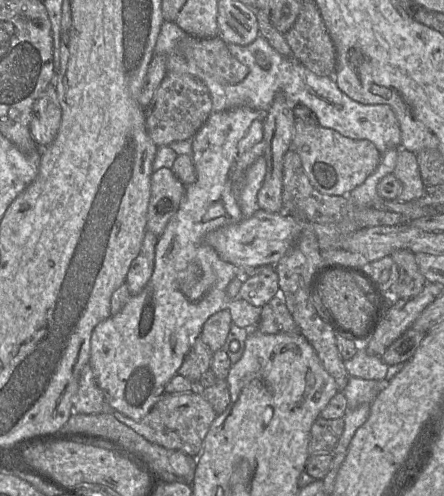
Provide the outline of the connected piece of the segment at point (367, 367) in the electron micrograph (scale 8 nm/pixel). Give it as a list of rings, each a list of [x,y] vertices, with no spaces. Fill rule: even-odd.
[[[362,342],[356,354],[351,359],[344,361],[344,365],[350,377],[383,382],[385,382],[390,367],[382,361],[380,356],[369,354]]]

